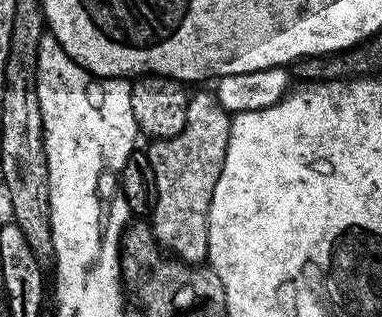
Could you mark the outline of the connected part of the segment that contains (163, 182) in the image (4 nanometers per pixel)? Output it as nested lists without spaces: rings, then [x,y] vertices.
[[[193,91],[186,106],[186,126],[174,138],[153,140],[146,148],[158,182],[158,198],[150,217],[152,233],[166,253],[189,266],[203,265],[208,258],[210,202],[226,162],[231,125],[232,116],[218,102],[215,91]]]

